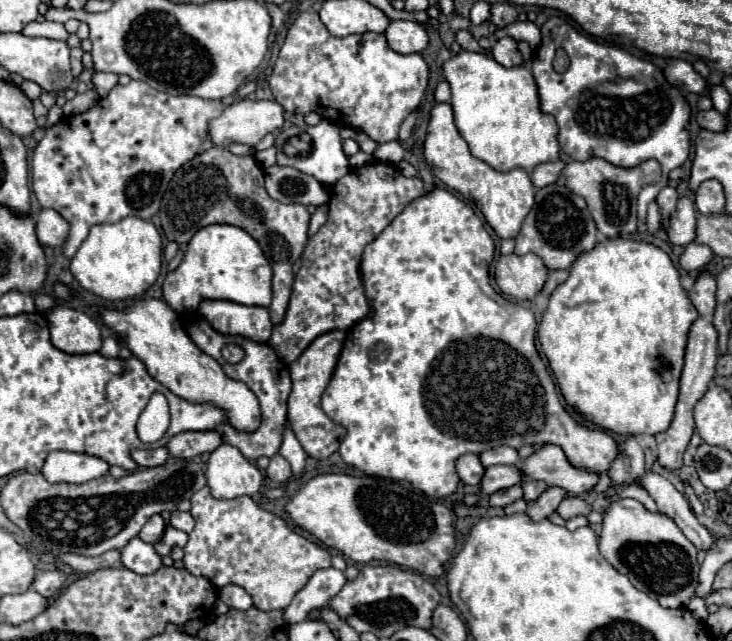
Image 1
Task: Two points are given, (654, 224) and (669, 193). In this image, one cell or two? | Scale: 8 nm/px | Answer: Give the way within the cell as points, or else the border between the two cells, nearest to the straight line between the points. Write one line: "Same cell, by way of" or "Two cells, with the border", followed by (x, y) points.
Two cells, with the border (655, 201), (658, 203), (658, 206), (660, 207), (660, 212), (663, 216), (663, 227), (665, 229)

